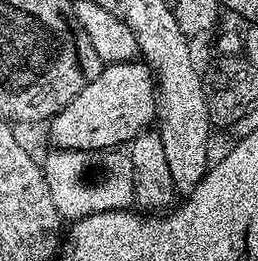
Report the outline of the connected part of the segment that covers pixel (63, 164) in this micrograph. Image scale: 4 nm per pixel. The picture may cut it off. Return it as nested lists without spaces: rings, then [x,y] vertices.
[[[58,150],[52,153],[42,163],[42,170],[47,186],[51,191],[51,200],[62,219],[74,222],[83,216],[94,215],[95,212],[125,210],[132,207],[133,175],[126,163],[115,164],[108,168],[105,179],[93,184],[85,180],[88,155],[80,150]]]

